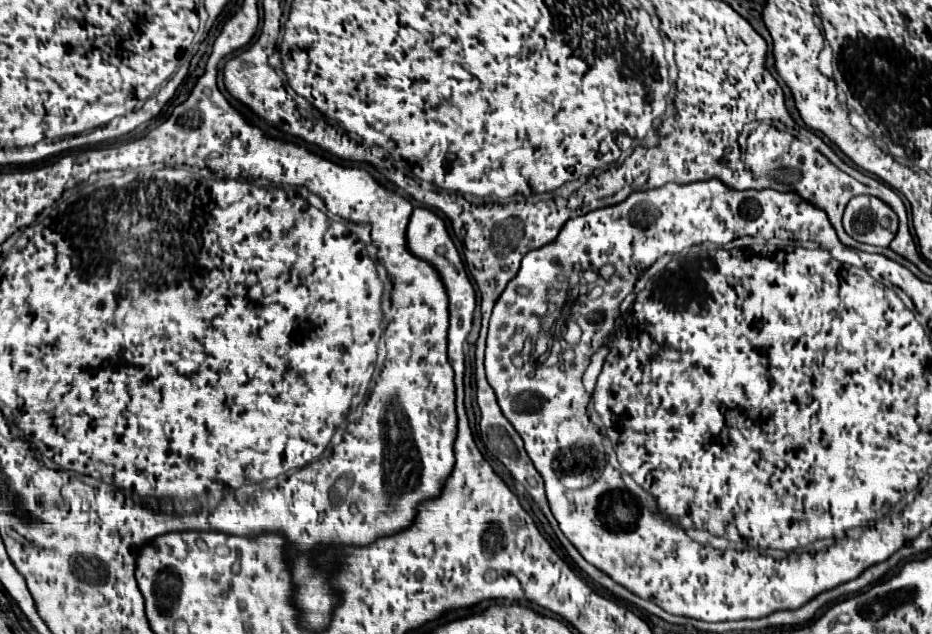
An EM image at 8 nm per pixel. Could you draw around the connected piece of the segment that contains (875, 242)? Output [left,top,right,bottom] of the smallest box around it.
[842,196,898,248]

